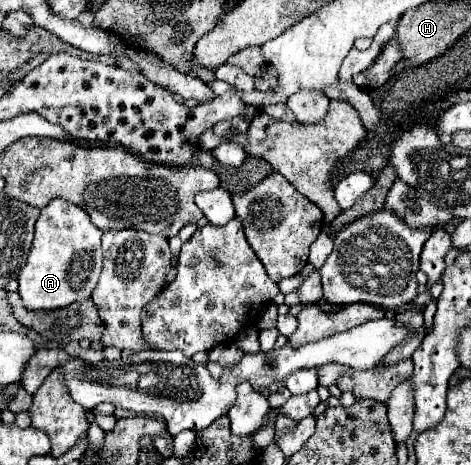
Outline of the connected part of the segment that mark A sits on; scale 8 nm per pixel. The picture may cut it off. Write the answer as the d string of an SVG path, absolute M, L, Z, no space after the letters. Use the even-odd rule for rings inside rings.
M63 198L51 200L45 208L41 208L41 214L35 224L35 238L31 252L27 256L27 264L21 268L19 274L19 294L23 300L23 306L29 310L57 310L63 306L69 306L73 302L83 302L91 298L91 292L95 290L95 284L101 274L101 230L89 220L87 212Z

